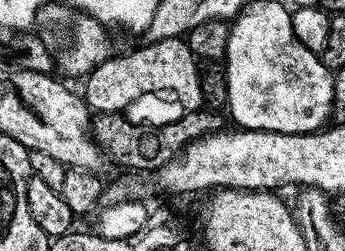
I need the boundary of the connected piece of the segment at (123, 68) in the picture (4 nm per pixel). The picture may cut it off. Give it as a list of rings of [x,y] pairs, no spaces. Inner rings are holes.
[[[185,38],[161,39],[141,45],[127,55],[111,54],[101,65],[85,76],[84,98],[91,112],[125,112],[141,95],[159,95],[170,103],[179,103],[183,112],[196,111],[203,106],[202,83],[194,68],[196,56]]]

